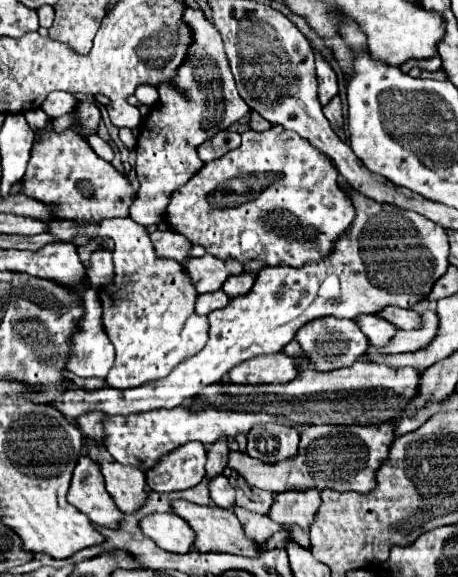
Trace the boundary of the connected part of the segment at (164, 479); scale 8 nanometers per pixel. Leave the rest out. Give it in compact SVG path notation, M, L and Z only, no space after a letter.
M186 443L176 451L164 455L152 471L146 471L148 487L158 493L182 491L198 485L204 475L206 449L200 443Z

